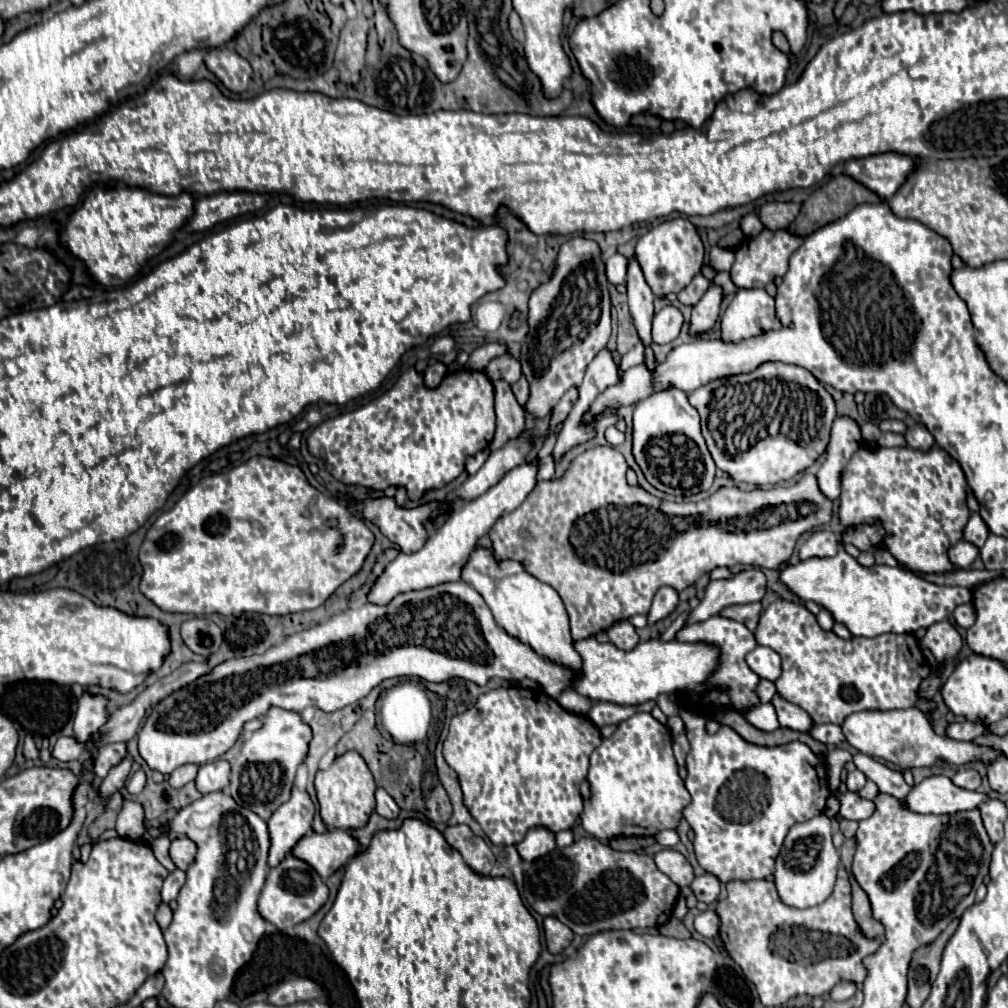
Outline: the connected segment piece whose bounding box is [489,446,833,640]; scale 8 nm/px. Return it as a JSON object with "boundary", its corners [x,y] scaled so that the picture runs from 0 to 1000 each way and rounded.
{"boundary":[[[584,444],[564,460],[557,474],[535,478],[523,496],[511,508],[497,512],[485,528],[493,554],[517,558],[527,571],[553,585],[566,615],[568,635],[584,633],[630,609],[642,609],[654,581],[666,581],[676,587],[711,562],[737,560],[771,565],[783,556],[795,530],[826,514],[826,496],[814,488],[807,470],[799,470],[789,482],[745,488],[713,484],[693,498],[664,498],[642,490],[636,482],[624,482],[620,466],[622,458],[610,444]]]}

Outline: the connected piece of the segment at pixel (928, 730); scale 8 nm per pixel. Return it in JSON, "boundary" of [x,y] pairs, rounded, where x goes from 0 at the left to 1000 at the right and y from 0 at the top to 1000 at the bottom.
{"boundary":[[[906,700],[902,704],[886,704],[886,706],[856,704],[856,706],[850,706],[850,708],[844,708],[842,712],[838,712],[834,722],[836,722],[840,736],[848,744],[852,744],[860,750],[866,750],[866,752],[880,754],[896,764],[908,762],[908,760],[926,760],[930,754],[936,754],[936,756],[947,758],[947,760],[955,760],[955,758],[963,758],[963,756],[975,756],[979,760],[993,750],[991,744],[981,742],[981,740],[973,740],[967,736],[949,736],[949,734],[930,730],[926,726],[918,706],[910,700]]]}

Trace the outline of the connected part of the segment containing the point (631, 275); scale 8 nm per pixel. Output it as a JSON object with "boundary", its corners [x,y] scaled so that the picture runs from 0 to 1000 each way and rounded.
{"boundary":[[[630,254],[624,256],[622,264],[622,294],[624,294],[624,306],[626,313],[630,317],[634,335],[640,341],[640,361],[650,361],[648,349],[646,349],[646,317],[648,317],[648,290],[636,270],[634,260]]]}

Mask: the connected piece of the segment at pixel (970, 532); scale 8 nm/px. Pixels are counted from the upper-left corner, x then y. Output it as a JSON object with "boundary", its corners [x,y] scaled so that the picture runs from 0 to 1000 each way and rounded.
{"boundary":[[[965,508],[965,510],[963,510],[963,514],[961,514],[961,518],[959,518],[959,522],[957,522],[955,536],[959,536],[959,538],[967,540],[969,544],[973,544],[973,542],[977,540],[979,532],[981,532],[981,526],[979,526],[979,522],[975,520],[973,512],[971,512],[969,508]]]}

